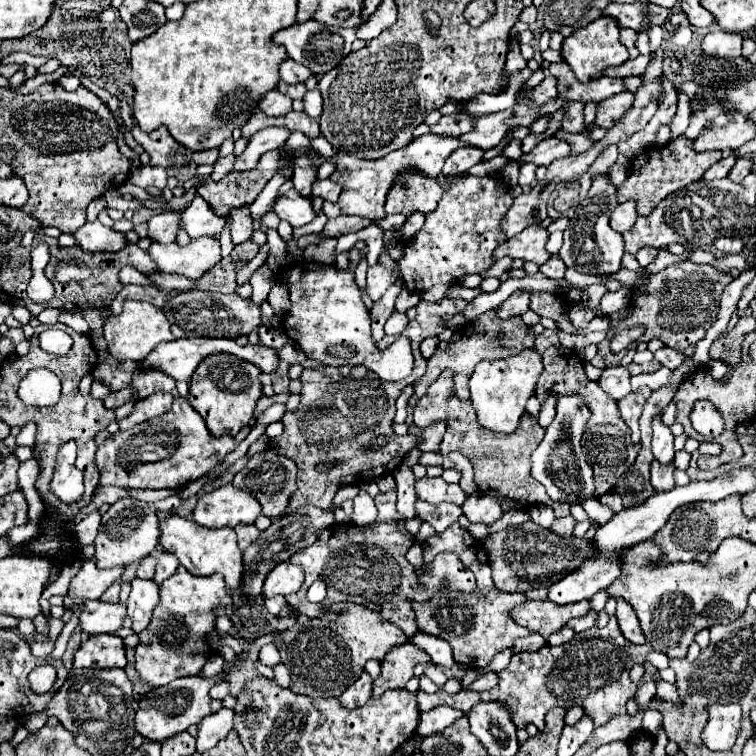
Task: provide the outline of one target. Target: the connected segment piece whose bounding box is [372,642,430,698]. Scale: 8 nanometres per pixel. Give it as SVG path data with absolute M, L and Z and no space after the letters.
M412 642L388 652L382 662L382 672L374 682L372 698L378 698L382 692L386 692L386 688L404 688L406 682L412 678L414 666L418 662L430 662L430 656Z

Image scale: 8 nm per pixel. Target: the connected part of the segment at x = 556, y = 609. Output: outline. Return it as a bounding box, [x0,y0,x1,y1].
[512,600,592,638]

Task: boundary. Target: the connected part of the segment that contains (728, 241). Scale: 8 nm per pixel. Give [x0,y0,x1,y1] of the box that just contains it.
[714,238,744,254]

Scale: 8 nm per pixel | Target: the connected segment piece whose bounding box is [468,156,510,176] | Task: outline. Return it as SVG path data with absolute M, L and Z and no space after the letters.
M496 156L496 158L490 158L490 160L480 162L473 166L470 170L468 170L468 174L472 174L474 176L486 176L490 170L502 168L506 162L510 162L510 158L506 158L506 156Z

